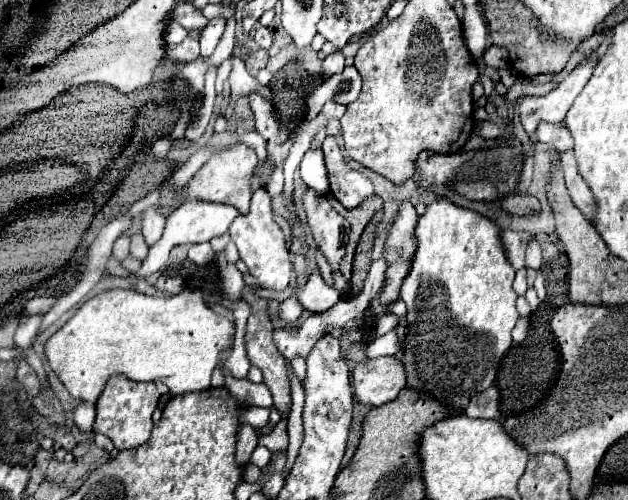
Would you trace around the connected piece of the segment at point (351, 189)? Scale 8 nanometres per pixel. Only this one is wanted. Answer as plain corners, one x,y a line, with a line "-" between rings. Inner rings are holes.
332,136
324,140
324,160
328,168
328,180
330,180
330,190
334,198
344,206
344,208
356,208
364,198
374,194
372,182
360,174
358,170
352,170
336,144

